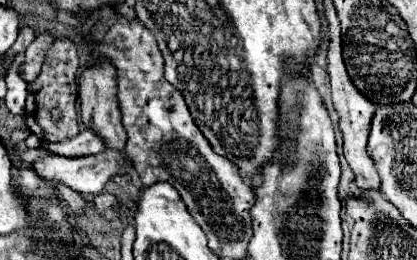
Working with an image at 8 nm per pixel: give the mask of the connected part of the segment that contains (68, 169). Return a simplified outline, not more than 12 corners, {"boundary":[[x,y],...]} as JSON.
{"boundary":[[120,152],[46,156],[30,164],[54,184],[100,194],[116,174],[132,170]]}

